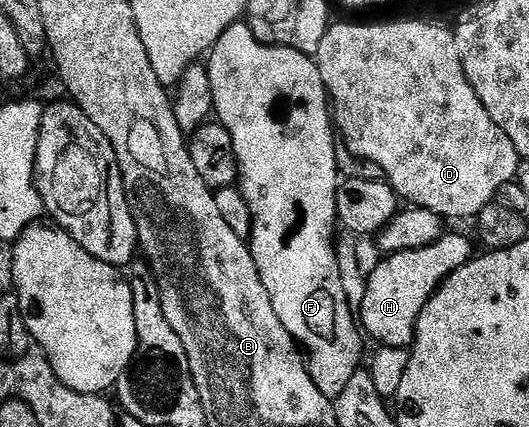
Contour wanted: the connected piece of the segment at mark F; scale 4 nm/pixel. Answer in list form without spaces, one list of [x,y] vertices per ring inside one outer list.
[[[244,22],[232,24],[226,34],[218,38],[212,51],[207,53],[206,67],[210,74],[215,115],[219,123],[230,130],[230,138],[234,138],[234,154],[238,154],[240,163],[238,187],[250,206],[250,247],[262,286],[266,286],[270,294],[274,314],[278,314],[282,326],[286,326],[293,340],[306,353],[308,373],[314,386],[318,386],[326,397],[338,397],[361,367],[362,332],[354,310],[348,304],[336,257],[336,192],[342,183],[342,173],[336,166],[338,140],[334,135],[334,116],[322,74],[313,57],[293,48],[263,44]]]

